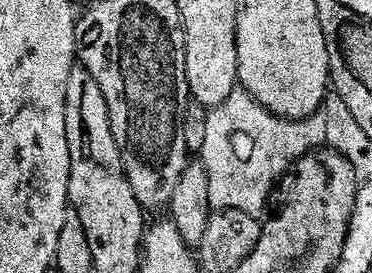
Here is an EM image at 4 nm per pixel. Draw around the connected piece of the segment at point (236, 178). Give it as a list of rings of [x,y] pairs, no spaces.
[[[237,90],[207,113],[201,163],[209,178],[209,198],[215,210],[232,208],[262,217],[271,187],[290,173],[303,156],[326,145],[327,118],[316,114],[304,120],[286,120],[261,106],[249,93]]]

